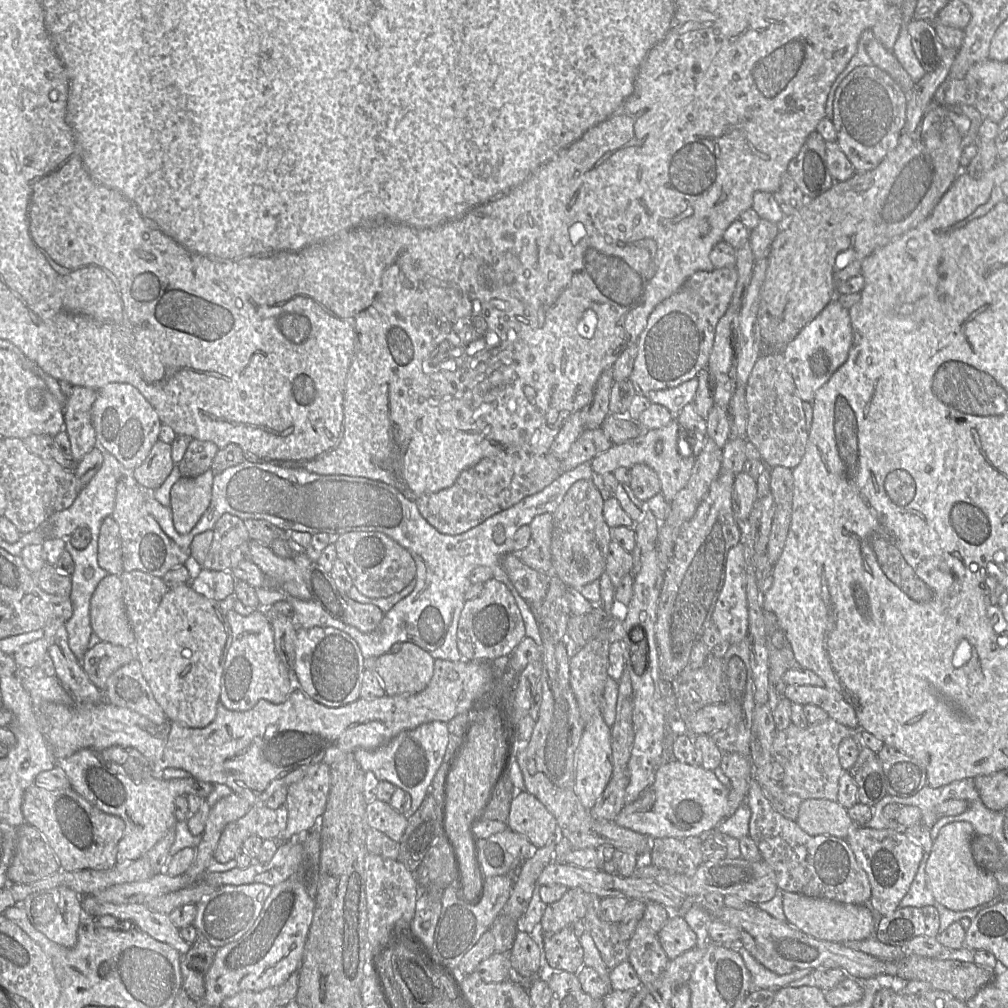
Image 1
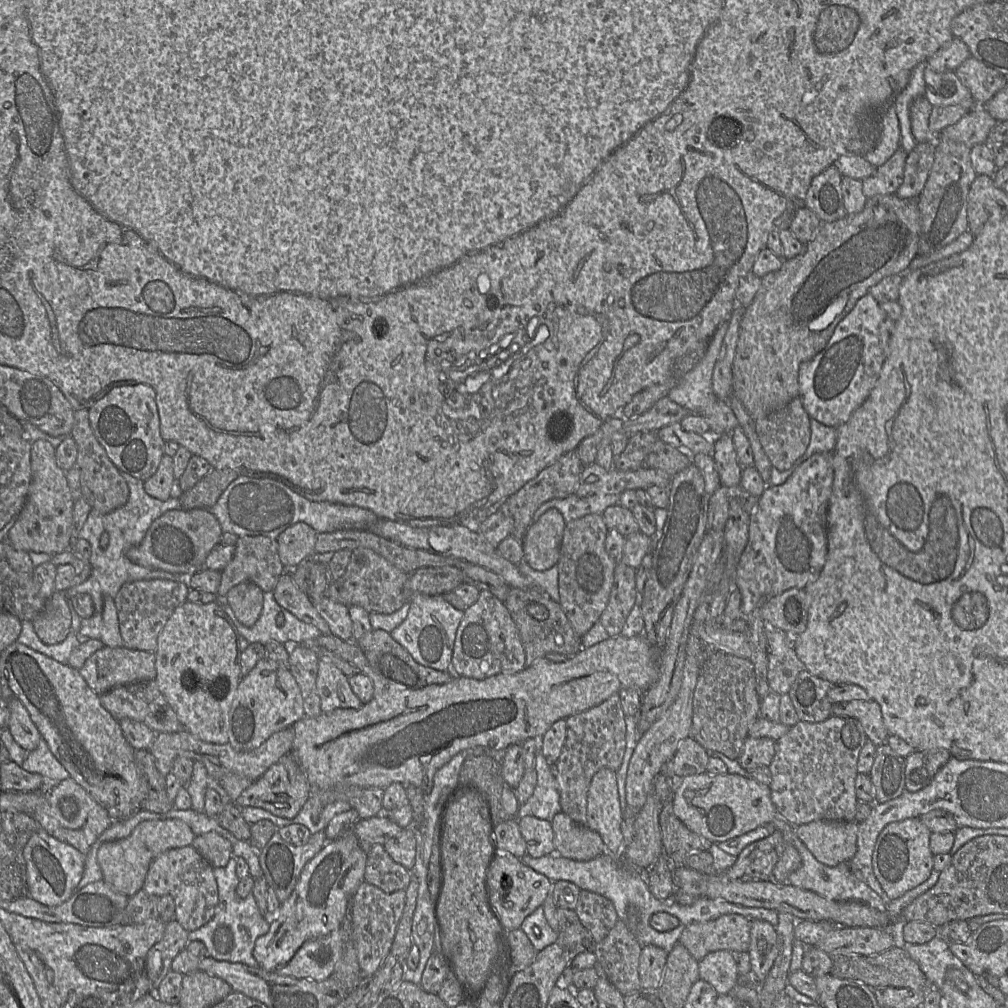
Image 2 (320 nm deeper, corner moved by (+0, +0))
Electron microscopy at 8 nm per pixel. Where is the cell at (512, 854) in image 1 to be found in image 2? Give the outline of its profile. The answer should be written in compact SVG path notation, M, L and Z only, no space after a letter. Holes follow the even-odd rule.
M496 850L486 873L490 902L507 932L519 929L524 919L542 906L553 881L533 870L521 858Z

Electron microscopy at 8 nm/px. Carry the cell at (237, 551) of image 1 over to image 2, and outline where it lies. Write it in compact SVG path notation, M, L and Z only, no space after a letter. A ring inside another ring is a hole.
M243 536L235 543L235 554L229 564L221 571L218 598L225 598L228 591L242 582L252 582L263 592L275 589L280 576L287 569L280 561L277 541L265 536Z

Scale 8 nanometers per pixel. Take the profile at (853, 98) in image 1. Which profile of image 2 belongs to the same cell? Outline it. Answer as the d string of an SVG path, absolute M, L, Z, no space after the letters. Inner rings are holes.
M900 146L895 153L876 172L862 180L863 192L867 198L876 195L894 194L904 178L904 169L908 153Z

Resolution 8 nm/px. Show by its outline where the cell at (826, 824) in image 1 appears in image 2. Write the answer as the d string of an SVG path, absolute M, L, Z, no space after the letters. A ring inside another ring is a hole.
M815 820L795 826L795 833L820 863L835 867L855 855L858 824L855 821Z

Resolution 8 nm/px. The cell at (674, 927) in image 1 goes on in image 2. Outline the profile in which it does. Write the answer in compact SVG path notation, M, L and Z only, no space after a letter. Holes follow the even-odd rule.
M718 950L698 961L699 978L711 984L719 995L732 994L739 973L730 951Z

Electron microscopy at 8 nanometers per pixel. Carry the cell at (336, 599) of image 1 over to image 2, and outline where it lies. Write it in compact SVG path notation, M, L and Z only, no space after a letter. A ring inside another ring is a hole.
M373 629L364 634L356 643L375 672L390 683L402 688L417 690L428 685L445 684L455 675L452 672L442 672L419 664L401 645L392 639L389 633L383 630Z

